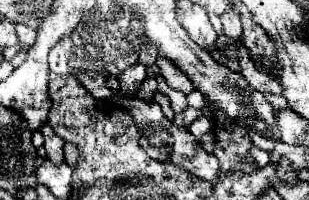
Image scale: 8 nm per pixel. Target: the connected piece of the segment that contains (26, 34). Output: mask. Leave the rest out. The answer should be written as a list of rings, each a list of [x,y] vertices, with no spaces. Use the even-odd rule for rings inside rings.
[[[16,25],[16,33],[18,33],[20,43],[24,43],[24,45],[32,45],[36,41],[36,31],[28,25]]]

